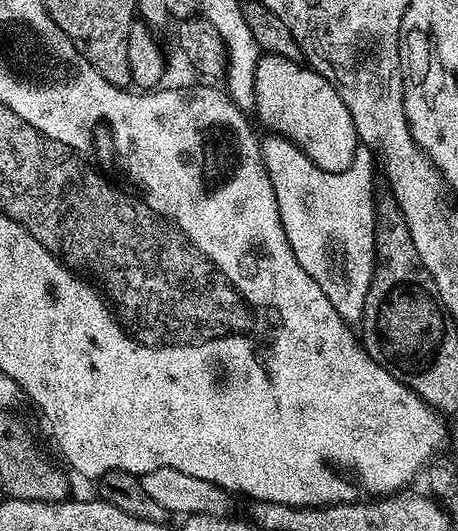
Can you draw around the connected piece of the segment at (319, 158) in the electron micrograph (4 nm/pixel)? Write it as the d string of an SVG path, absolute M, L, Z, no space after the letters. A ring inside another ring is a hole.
M261 55L254 80L254 112L271 133L293 141L325 173L343 173L360 147L355 124L334 84L314 69L279 55Z

